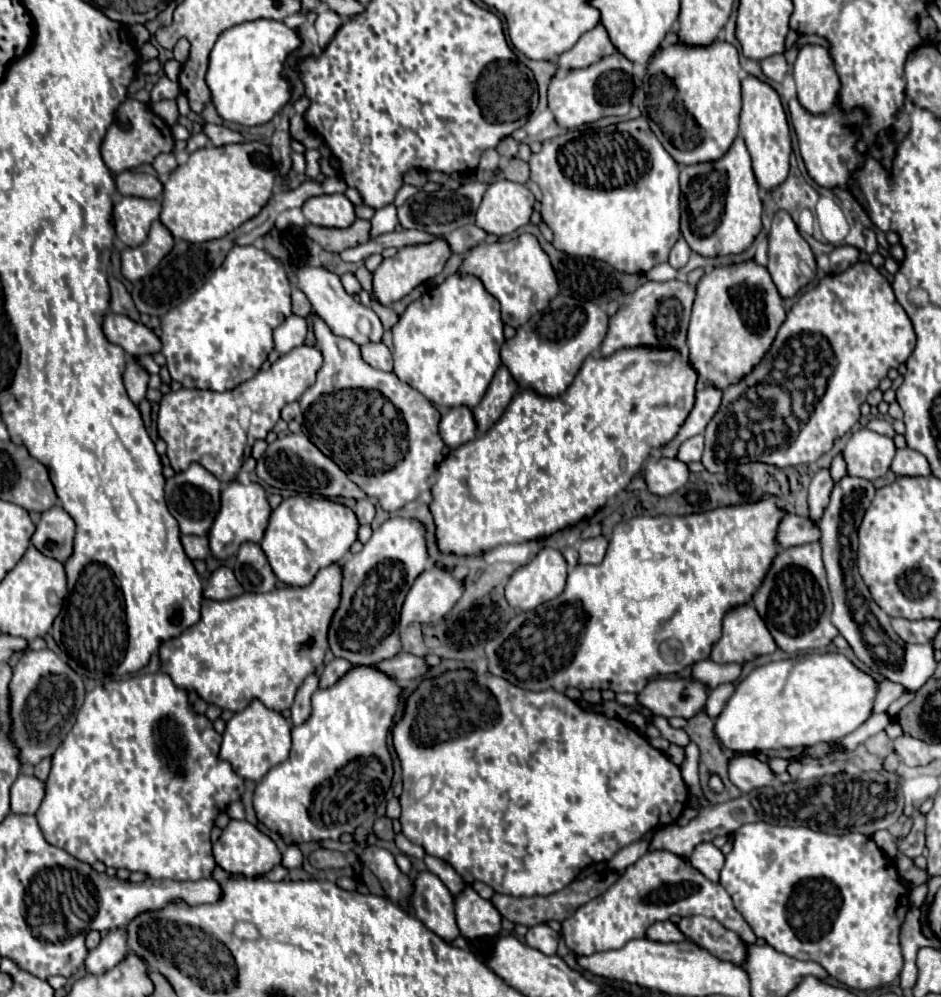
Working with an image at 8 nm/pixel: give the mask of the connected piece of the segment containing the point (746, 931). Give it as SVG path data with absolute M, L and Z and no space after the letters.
M648 852L638 862L628 866L620 880L612 884L604 894L588 904L580 906L568 920L562 922L562 938L576 956L590 956L596 952L606 952L622 948L634 938L644 938L646 930L660 920L670 916L694 916L704 914L716 918L724 928L736 932L746 944L754 944L758 938L748 926L748 922L734 908L728 892L718 884L710 882L697 869L670 852Z

